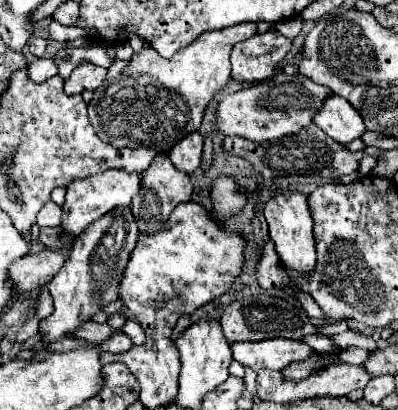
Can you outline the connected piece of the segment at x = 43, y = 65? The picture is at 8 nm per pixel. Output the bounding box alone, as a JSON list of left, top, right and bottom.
[27,57,57,83]

